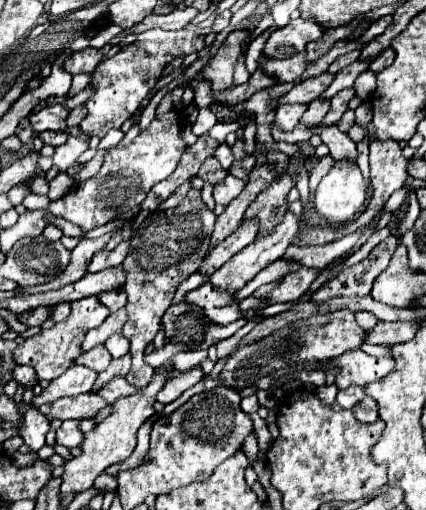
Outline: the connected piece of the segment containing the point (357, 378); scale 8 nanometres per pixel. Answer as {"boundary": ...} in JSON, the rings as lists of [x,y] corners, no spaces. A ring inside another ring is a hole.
{"boundary":[[[350,350],[350,352],[334,358],[326,366],[322,366],[322,370],[330,368],[332,364],[340,366],[340,374],[336,376],[336,386],[340,390],[354,386],[354,384],[366,386],[370,382],[378,382],[390,370],[394,370],[394,360],[390,356],[376,358],[376,356],[368,356],[362,350]]]}

